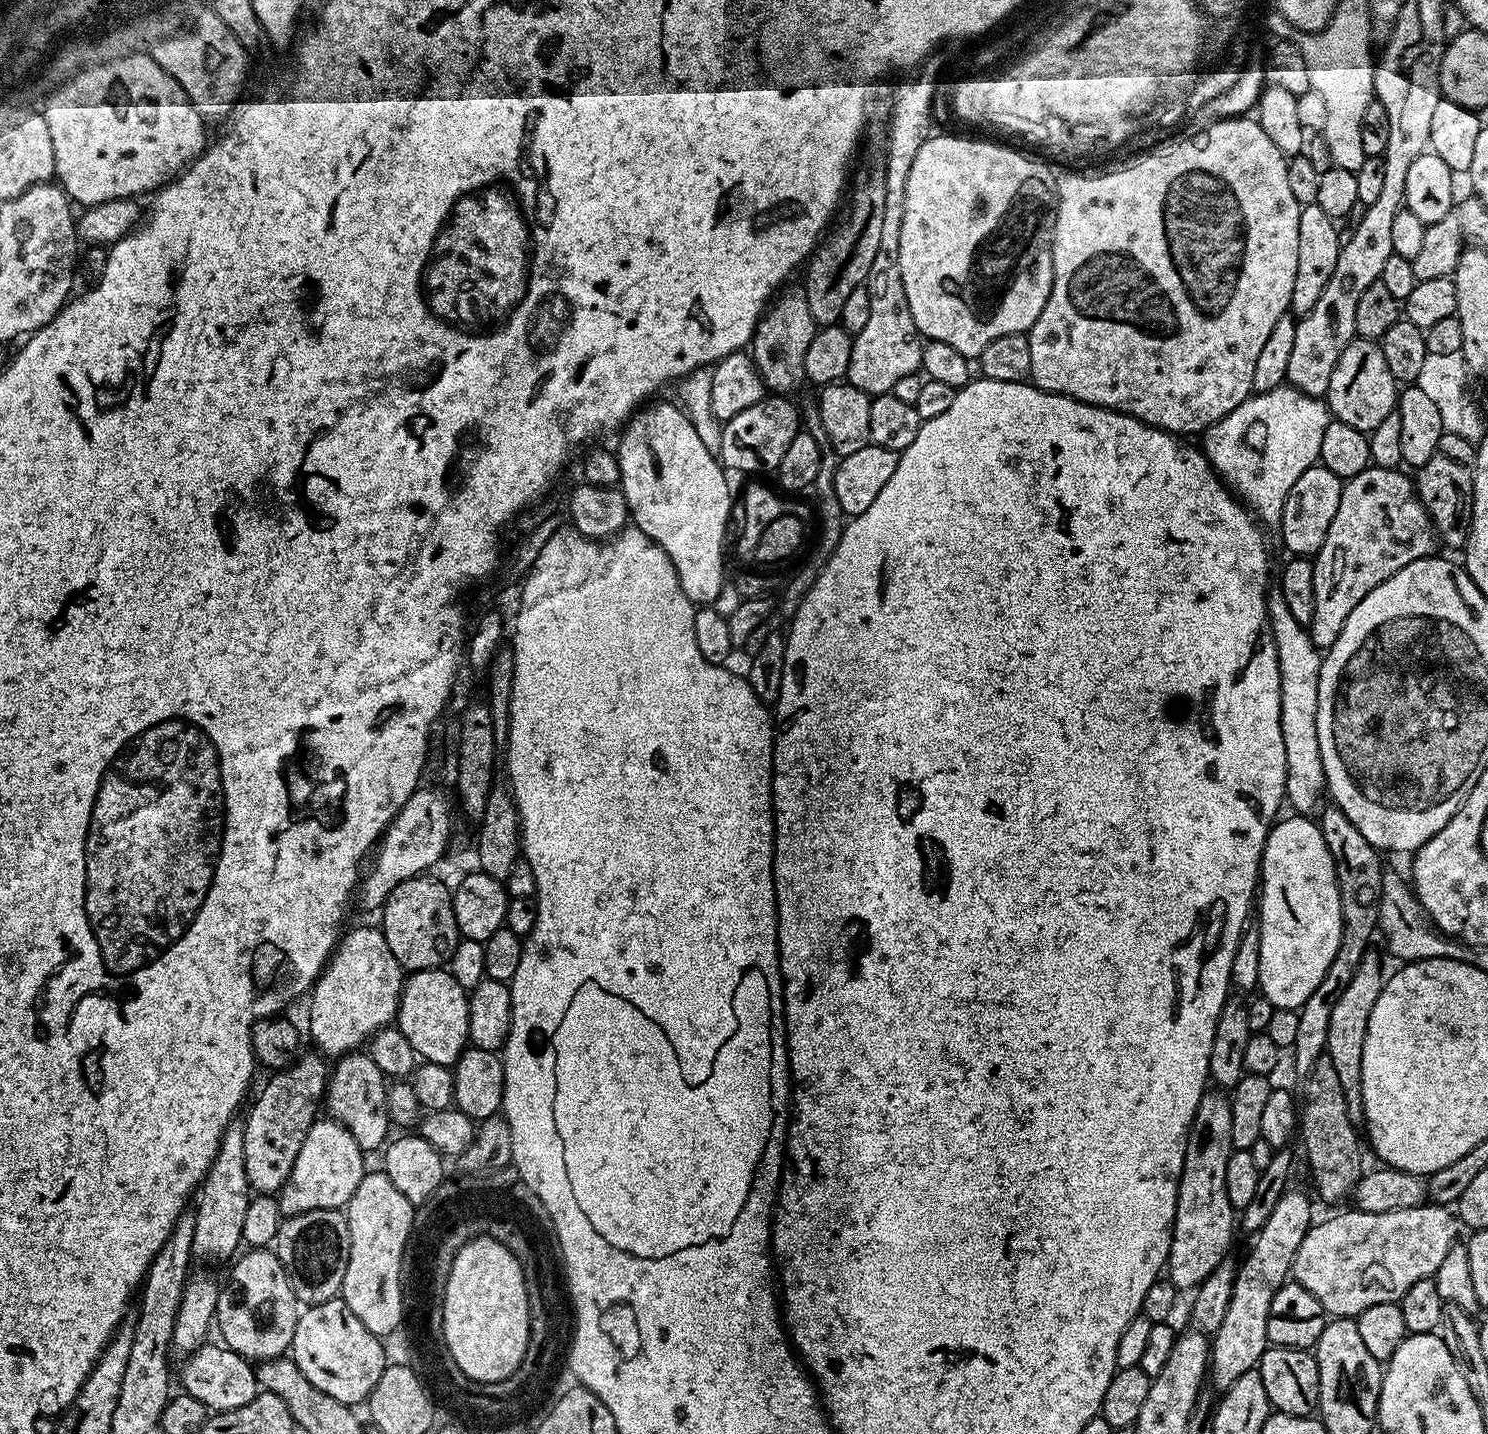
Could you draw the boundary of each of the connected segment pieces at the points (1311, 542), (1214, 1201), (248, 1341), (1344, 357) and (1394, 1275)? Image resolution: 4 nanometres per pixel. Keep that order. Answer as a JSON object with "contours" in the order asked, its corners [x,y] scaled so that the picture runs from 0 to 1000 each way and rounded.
{"contours":[[[[883,325],[870,336],[870,342],[864,347],[864,353],[862,356],[862,361],[859,366],[860,374],[864,381],[871,389],[882,389],[887,384],[894,372],[894,364],[897,364],[897,358],[899,358],[899,350],[902,350],[902,342],[904,335],[899,331],[891,328],[888,325]]],[[[810,761],[798,789],[790,836],[790,851],[788,853],[788,868],[784,882],[784,892],[793,900],[806,898],[826,875],[828,856],[829,859],[829,843],[827,835],[824,835],[824,810],[827,810],[829,803],[827,794],[827,773],[828,768],[822,761]]],[[[171,870],[165,874],[164,877],[162,875],[155,882],[157,884],[153,893],[150,893],[144,923],[147,929],[148,926],[147,934],[165,948],[184,948],[190,946],[196,941],[199,927],[200,907],[185,872]]],[[[912,236],[902,244],[897,261],[894,261],[891,281],[897,292],[917,303],[921,303],[926,294],[937,287],[940,281],[940,266],[934,261],[934,255],[931,255],[925,238]]],[[[958,838],[953,842],[934,844],[931,847],[923,845],[901,845],[893,851],[882,853],[872,874],[868,881],[868,892],[875,896],[886,908],[888,908],[890,916],[895,919],[911,919],[915,914],[927,909],[938,909],[950,897],[950,894],[964,891],[972,872],[979,867],[980,851],[972,842]]]]}

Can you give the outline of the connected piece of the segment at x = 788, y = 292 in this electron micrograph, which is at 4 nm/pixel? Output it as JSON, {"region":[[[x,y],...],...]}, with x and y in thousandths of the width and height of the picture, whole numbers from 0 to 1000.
{"region":[[[540,200],[530,201],[517,211],[504,238],[504,248],[517,274],[530,275],[532,271],[539,268],[542,243],[549,231],[550,227],[544,219],[544,211],[542,211]]]}

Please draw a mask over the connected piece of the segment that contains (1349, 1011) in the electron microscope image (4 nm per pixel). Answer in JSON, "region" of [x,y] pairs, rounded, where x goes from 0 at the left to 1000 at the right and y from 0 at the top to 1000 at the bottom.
{"region":[[[923,664],[917,667],[911,678],[910,683],[905,688],[901,696],[899,696],[896,706],[894,707],[892,718],[891,738],[894,741],[901,755],[902,762],[905,764],[905,774],[907,777],[907,782],[912,785],[917,782],[917,769],[915,768],[915,733],[919,720],[920,709],[929,689],[930,679],[927,668]]]}

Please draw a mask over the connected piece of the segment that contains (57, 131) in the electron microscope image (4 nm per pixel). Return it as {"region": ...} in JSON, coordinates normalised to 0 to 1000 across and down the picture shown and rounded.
{"region":[[[89,37],[86,40],[70,42],[67,44],[63,47],[58,48],[58,47],[57,47],[56,49],[52,50],[48,56],[43,57],[38,64],[32,68],[33,69],[32,73],[29,73],[28,75],[31,82],[31,88],[34,88],[34,99],[36,99],[37,125],[48,139],[58,144],[78,139],[94,138],[96,134],[104,135],[110,131],[113,126],[118,126],[138,103],[138,97],[137,98],[138,82],[135,81],[134,77],[126,70],[122,60],[120,60],[120,57],[117,57],[117,54],[114,54],[114,52],[112,52],[112,49],[109,49],[109,46],[106,46],[106,43],[103,43],[103,40],[98,37]]]}

